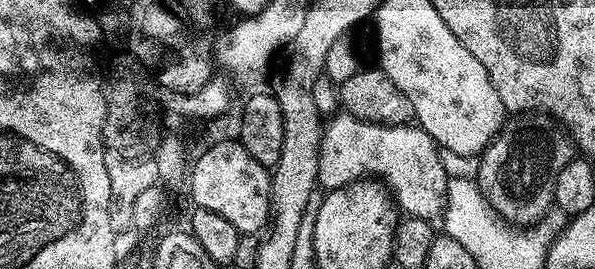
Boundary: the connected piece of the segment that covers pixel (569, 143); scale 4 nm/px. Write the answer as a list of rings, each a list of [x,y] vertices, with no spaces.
[[[526,111],[511,116],[482,150],[476,184],[505,221],[524,227],[541,219],[554,205],[556,175],[575,157],[575,138],[561,121],[541,111]]]

